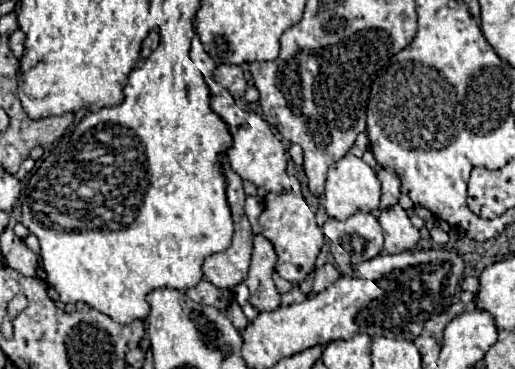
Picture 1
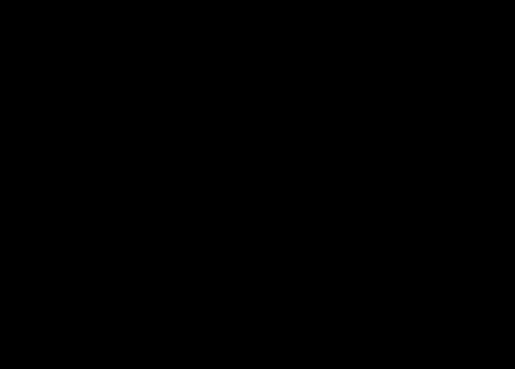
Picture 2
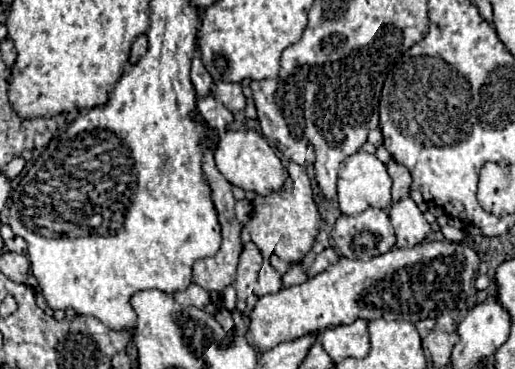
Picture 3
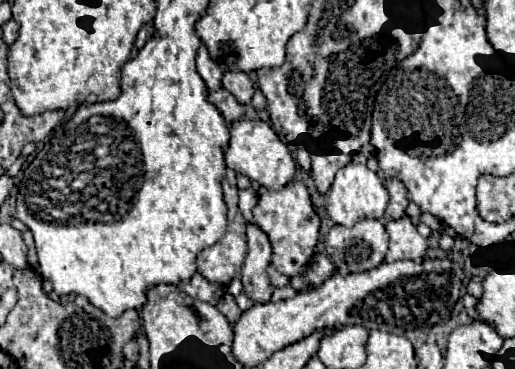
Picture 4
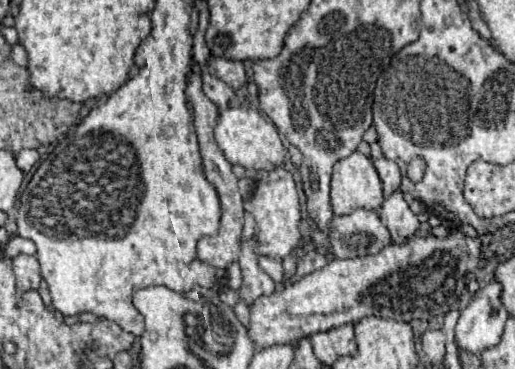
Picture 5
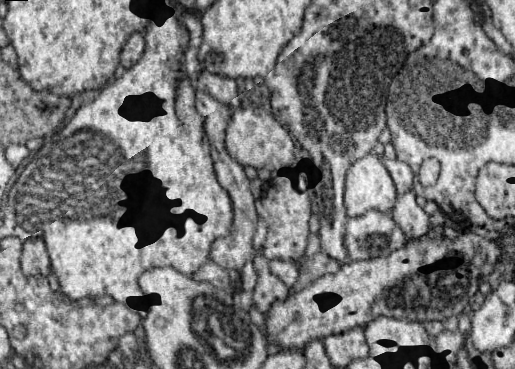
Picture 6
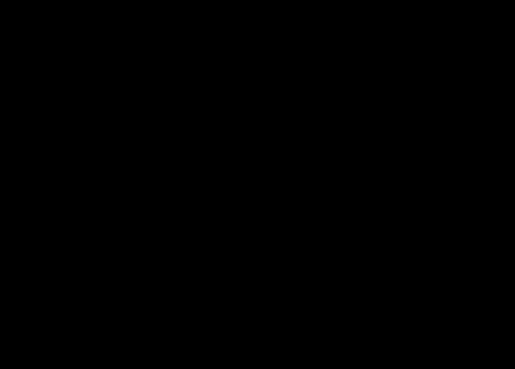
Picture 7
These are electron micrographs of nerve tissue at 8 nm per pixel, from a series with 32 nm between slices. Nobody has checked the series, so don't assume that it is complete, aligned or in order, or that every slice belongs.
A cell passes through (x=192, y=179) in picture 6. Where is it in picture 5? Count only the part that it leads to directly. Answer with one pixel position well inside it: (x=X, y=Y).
(x=124, y=204)

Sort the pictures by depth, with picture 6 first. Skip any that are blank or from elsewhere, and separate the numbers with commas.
6, 5, 3, 1, 4

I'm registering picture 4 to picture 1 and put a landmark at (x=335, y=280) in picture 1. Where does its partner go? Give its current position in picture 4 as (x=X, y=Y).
(x=329, y=273)

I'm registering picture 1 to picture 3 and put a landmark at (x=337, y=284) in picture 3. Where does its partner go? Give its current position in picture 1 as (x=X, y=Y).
(x=337, y=302)

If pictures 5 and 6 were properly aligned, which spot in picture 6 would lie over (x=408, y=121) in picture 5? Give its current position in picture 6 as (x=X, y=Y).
(x=421, y=123)

